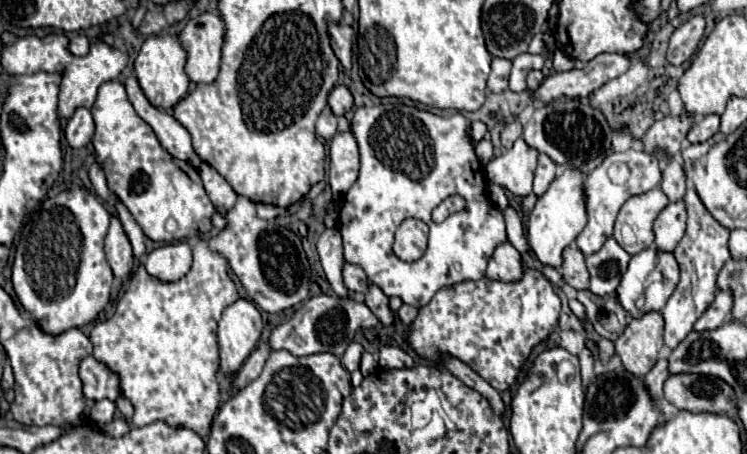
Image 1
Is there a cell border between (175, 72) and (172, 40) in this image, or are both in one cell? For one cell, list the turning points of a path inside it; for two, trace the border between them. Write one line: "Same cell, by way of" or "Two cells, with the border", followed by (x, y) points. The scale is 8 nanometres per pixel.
Same cell, by way of (174, 56)

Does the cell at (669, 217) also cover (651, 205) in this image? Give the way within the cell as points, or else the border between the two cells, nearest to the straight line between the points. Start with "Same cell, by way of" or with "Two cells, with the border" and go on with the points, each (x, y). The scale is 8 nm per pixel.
Two cells, with the border (654, 246), (654, 222), (657, 220), (659, 213), (661, 213), (661, 211), (670, 202)

